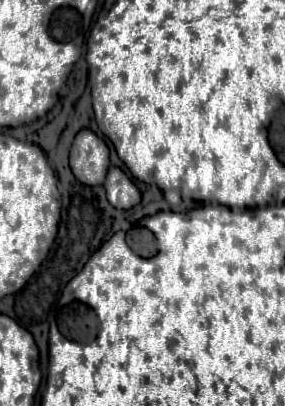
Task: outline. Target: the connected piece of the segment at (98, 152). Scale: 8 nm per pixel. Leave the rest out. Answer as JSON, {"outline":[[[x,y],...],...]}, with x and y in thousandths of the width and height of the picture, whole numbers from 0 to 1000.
{"outline":[[[288,318],[246,367],[246,411],[295,456],[358,456],[386,411],[386,367],[330,323]]]}

